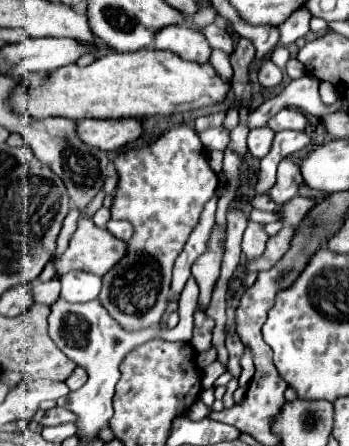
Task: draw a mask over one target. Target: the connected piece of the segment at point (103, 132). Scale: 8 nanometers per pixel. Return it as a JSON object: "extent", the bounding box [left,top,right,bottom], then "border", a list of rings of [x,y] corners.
{"extent":[77,119,143,151],"border":[[[83,119],[77,123],[79,139],[103,151],[117,151],[135,141],[141,133],[143,127],[137,119]]]}

